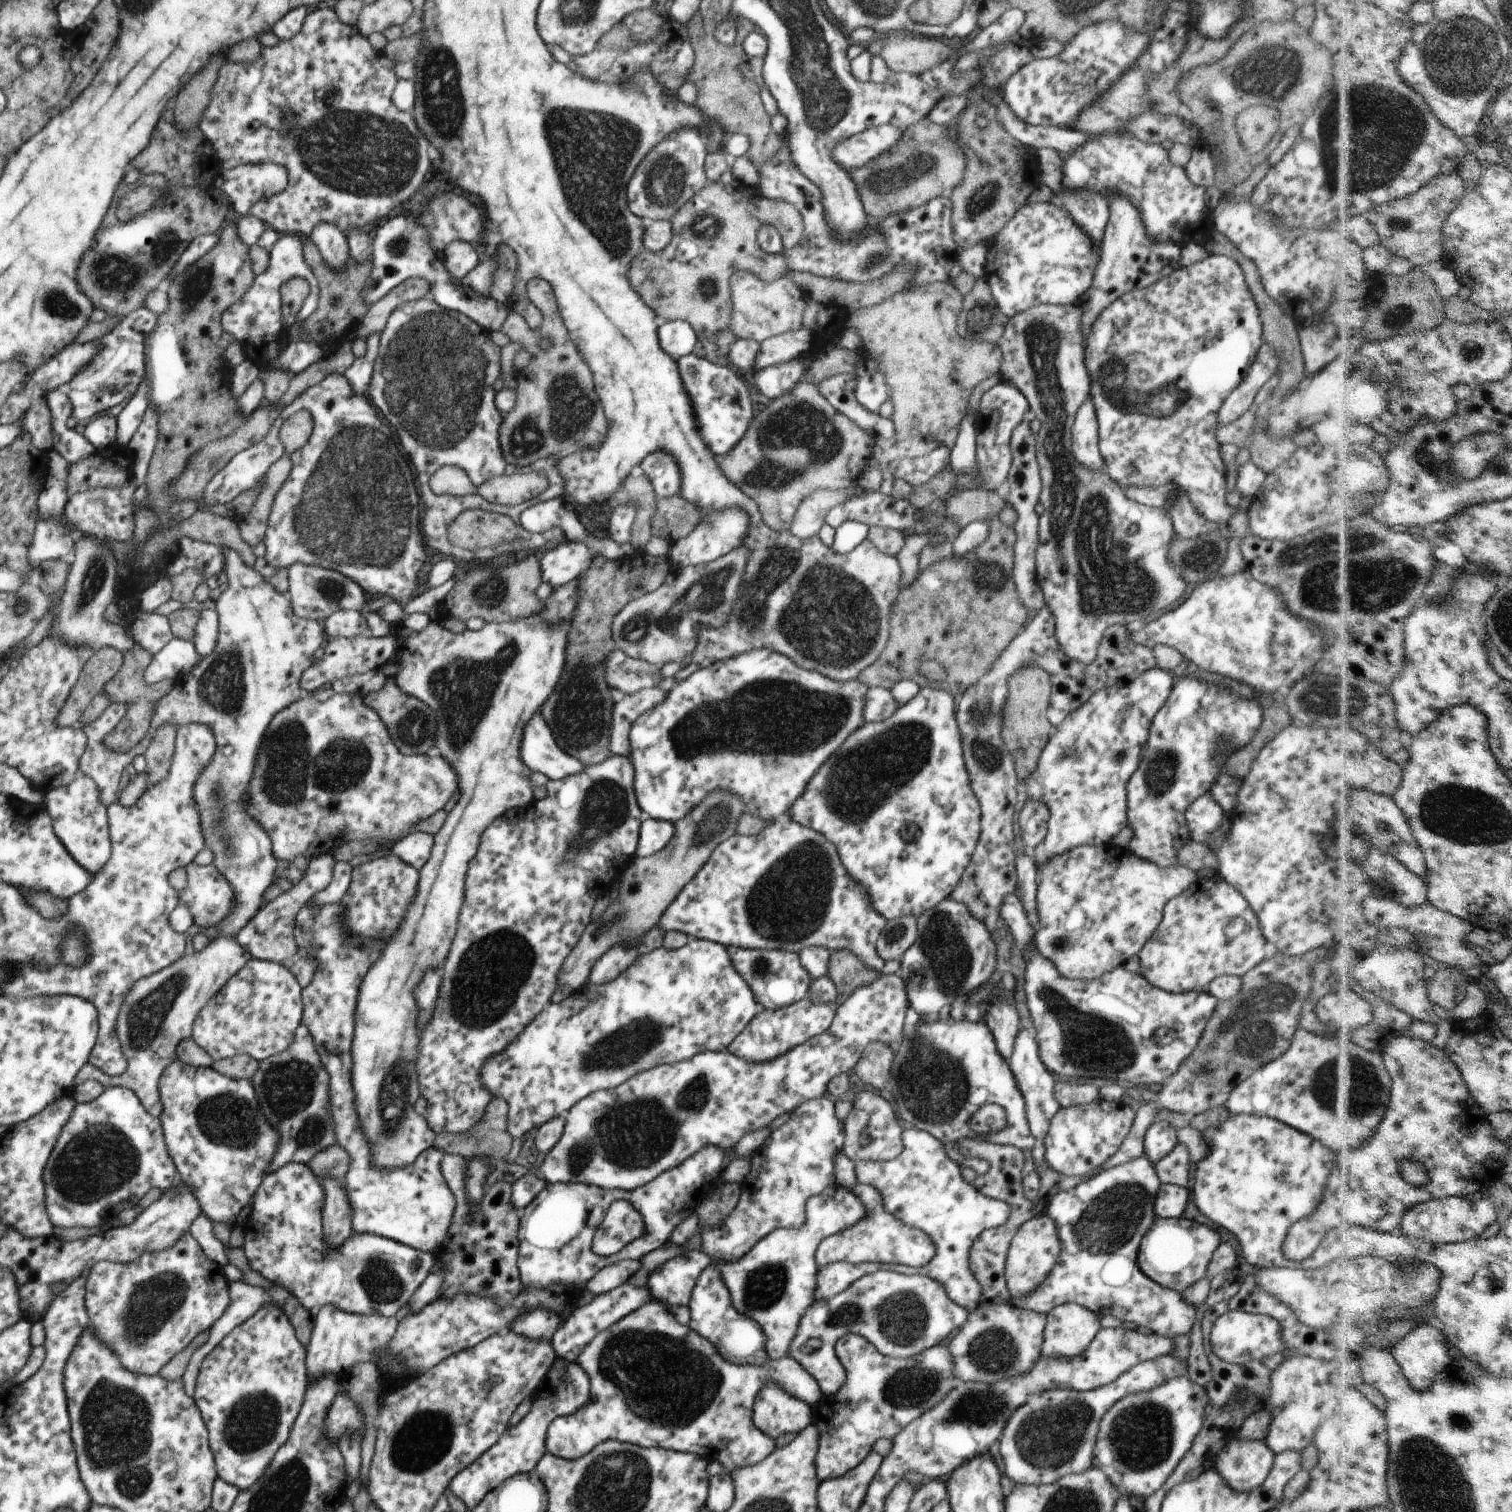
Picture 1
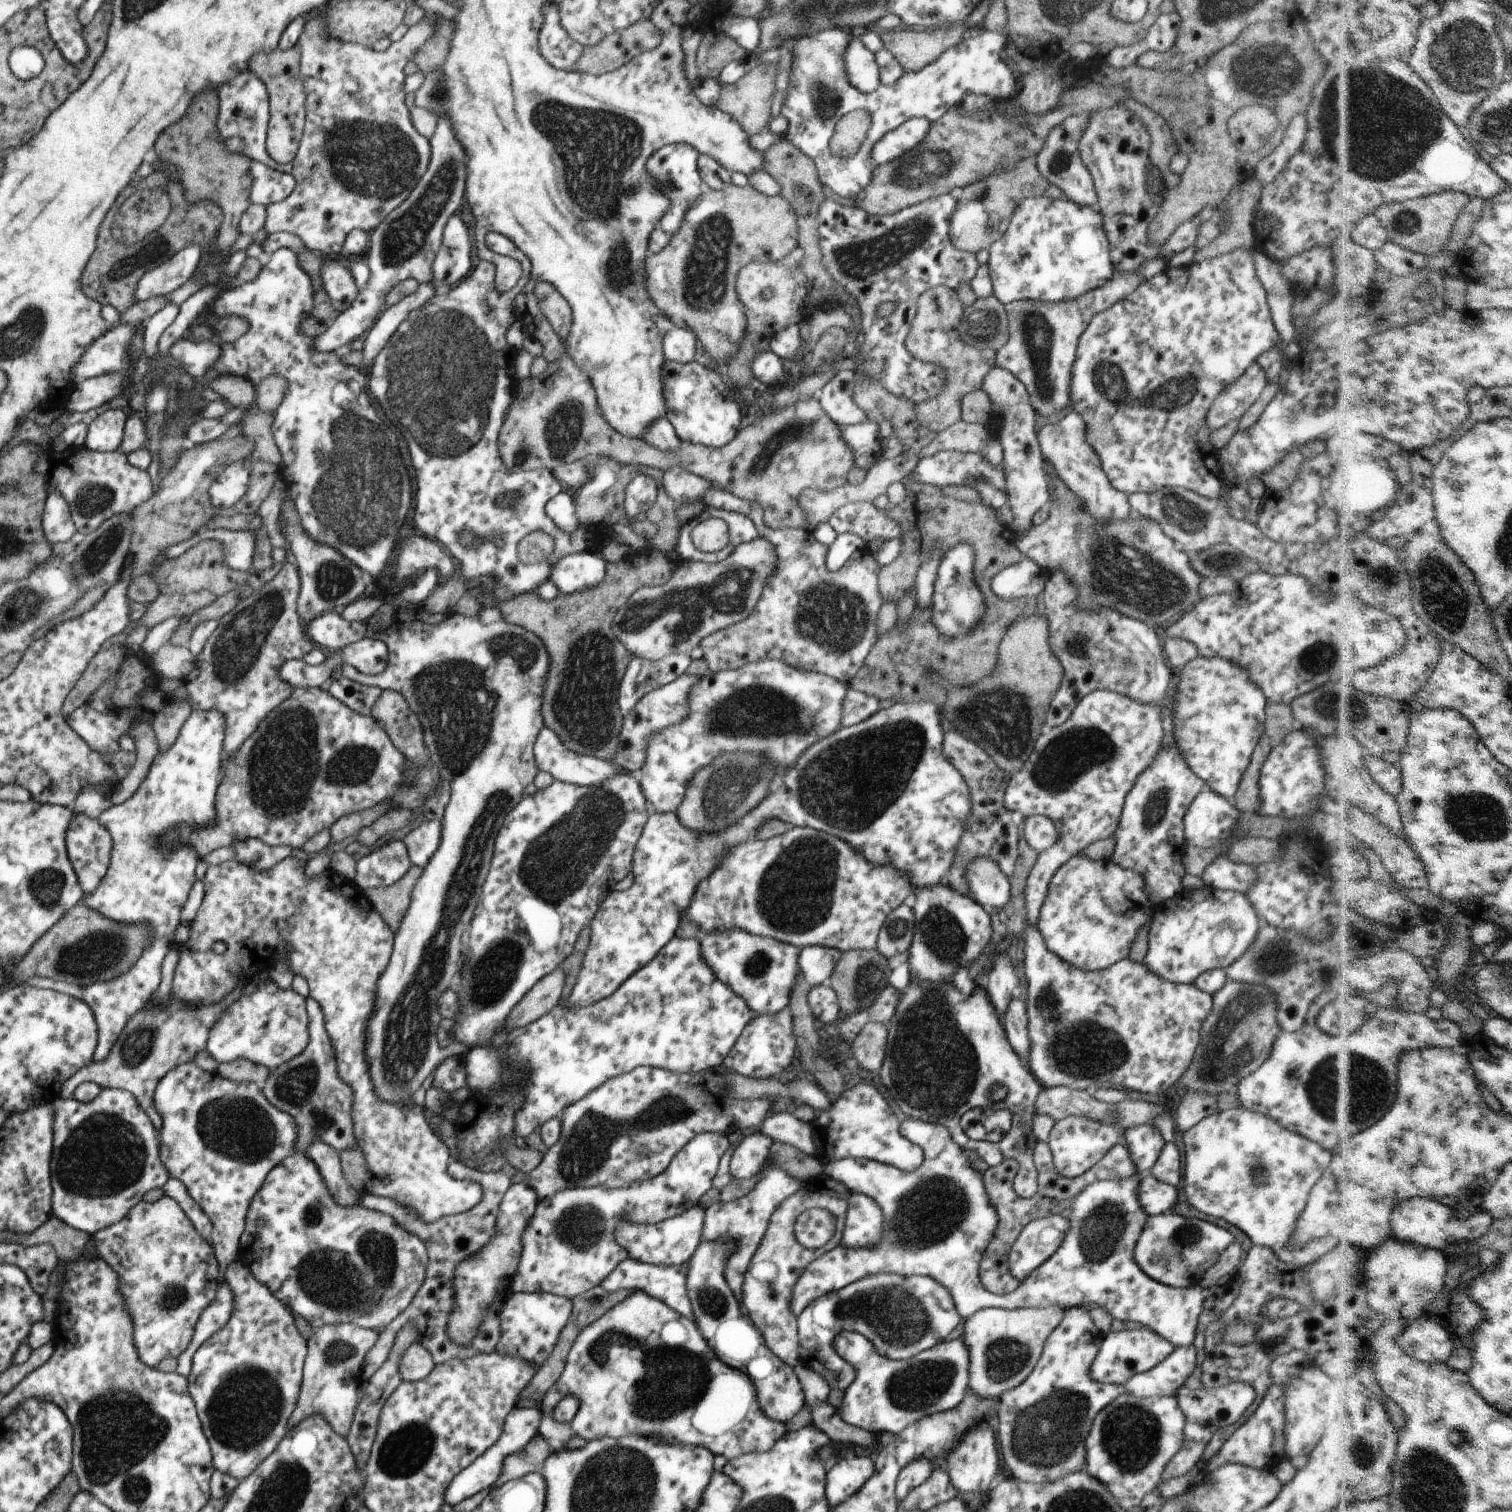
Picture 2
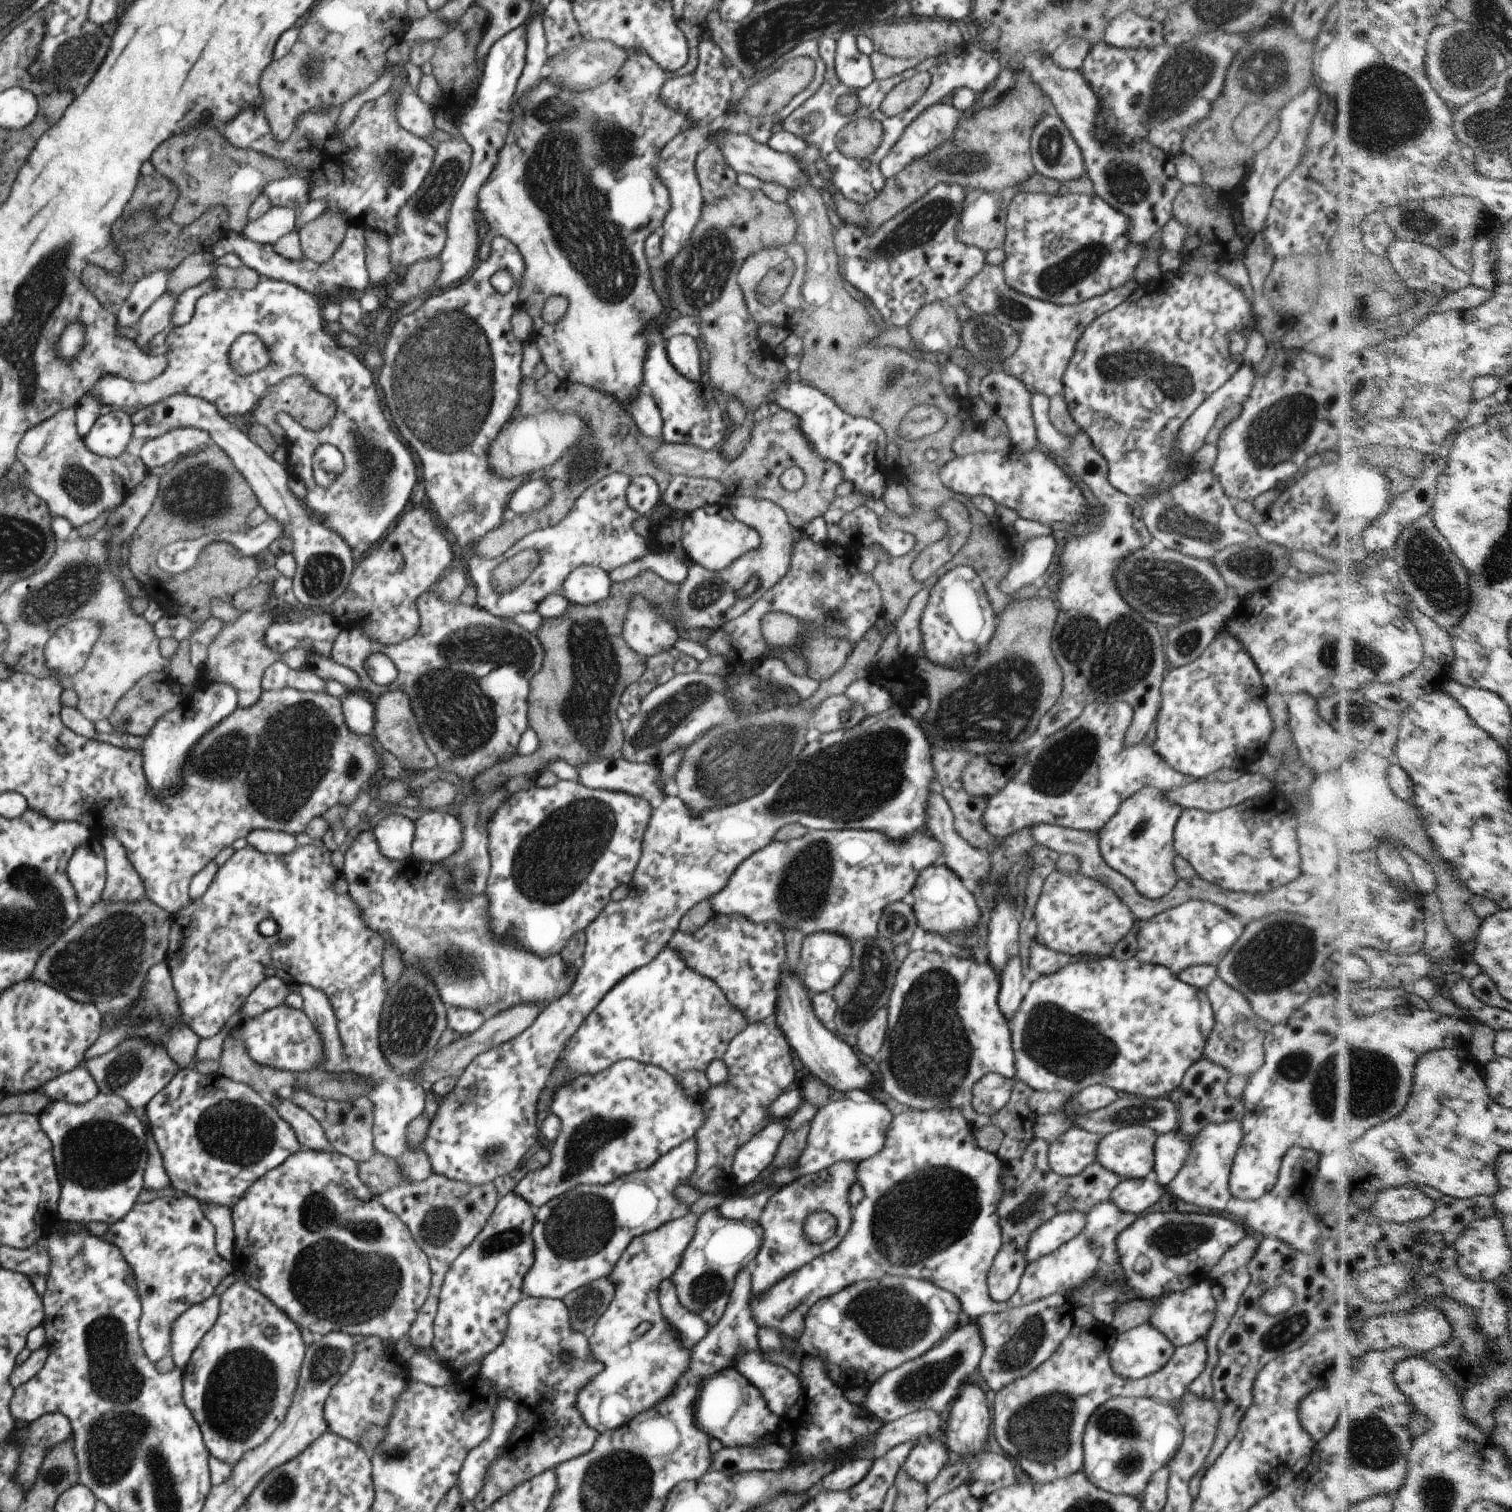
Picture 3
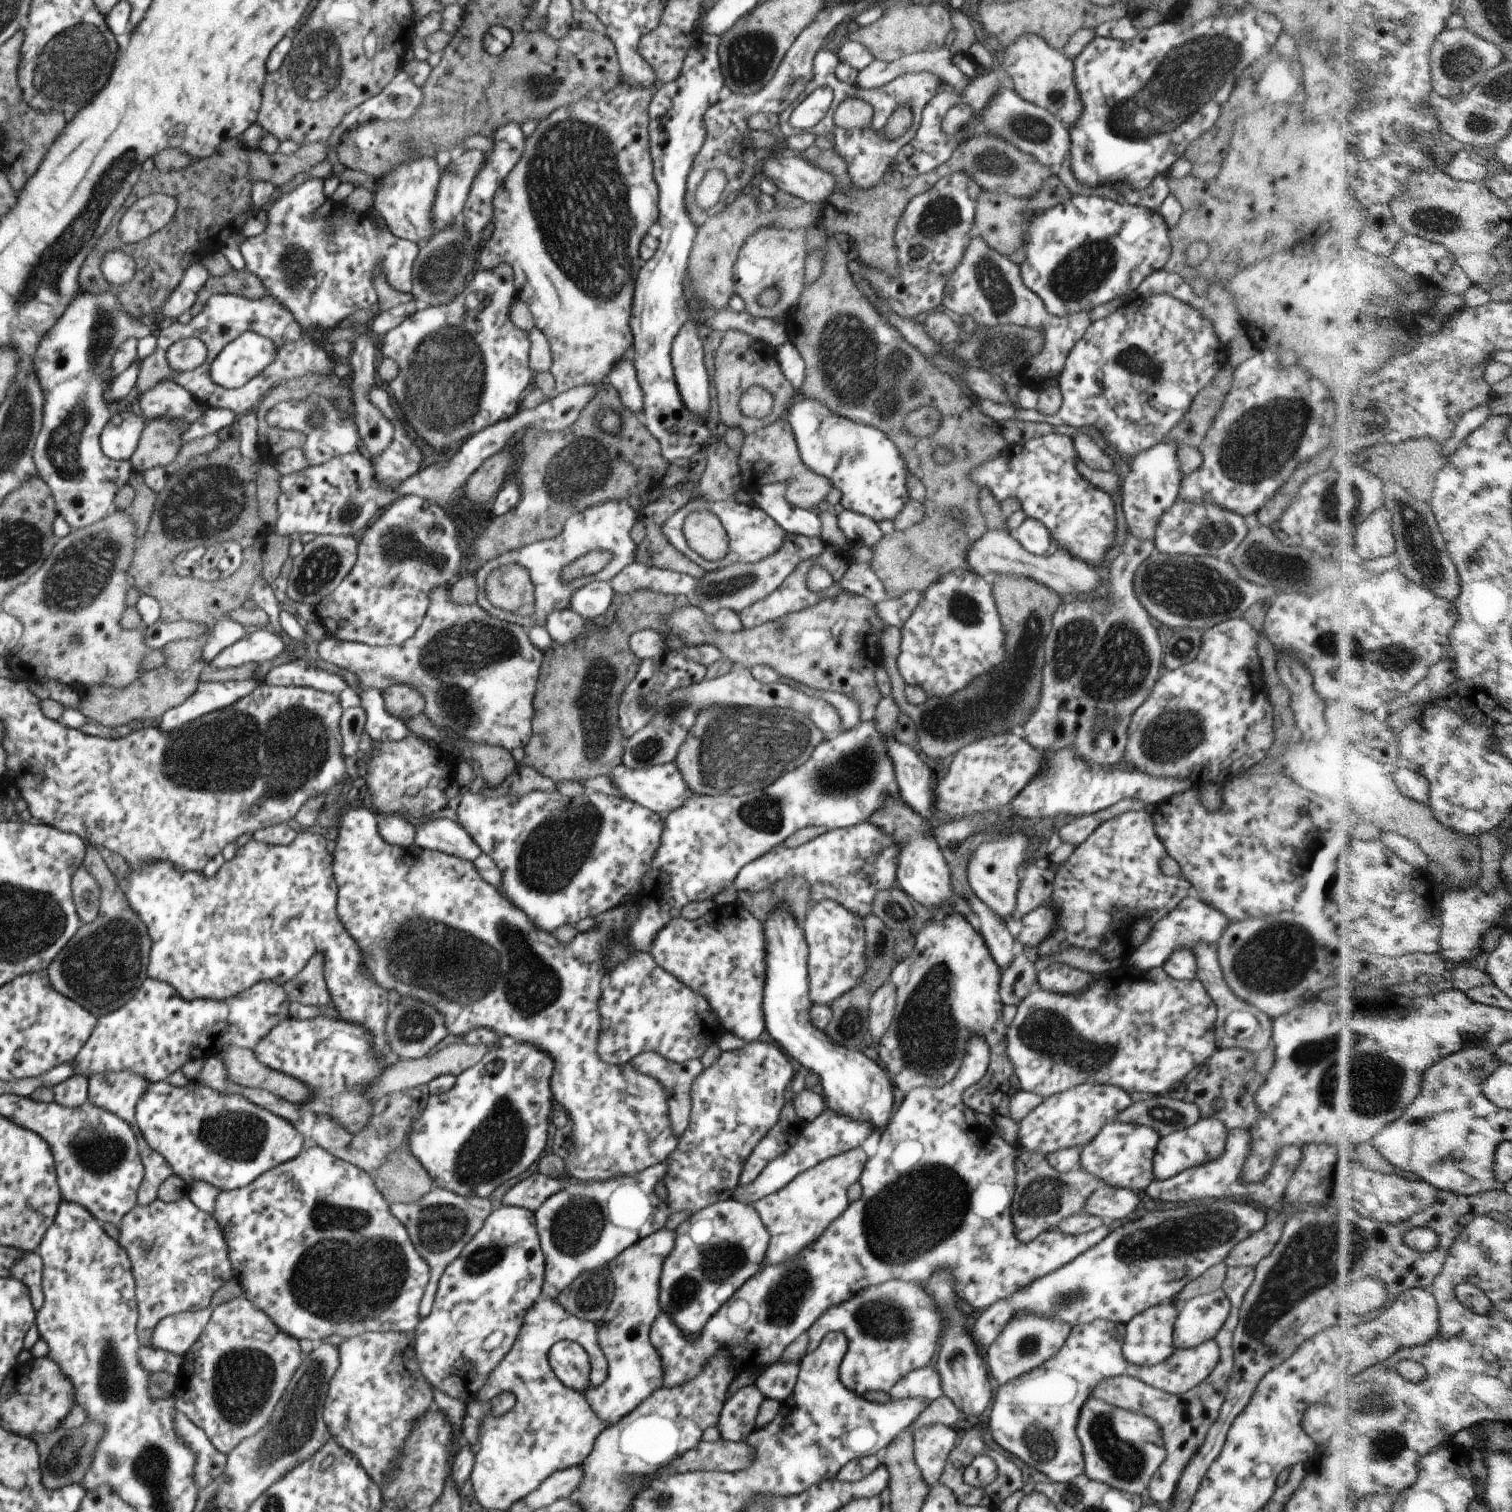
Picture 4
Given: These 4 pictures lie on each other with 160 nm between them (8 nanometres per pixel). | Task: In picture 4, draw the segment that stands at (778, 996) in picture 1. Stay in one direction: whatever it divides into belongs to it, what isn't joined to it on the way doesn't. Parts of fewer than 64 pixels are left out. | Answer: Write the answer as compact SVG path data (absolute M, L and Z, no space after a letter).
M736 901L722 907L716 906L693 920L677 915L655 933L645 952L651 955L657 966L705 998L725 1033L729 1032L749 1042L764 1036L765 1025L761 1008L765 972L764 946L764 927L761 921L755 919Z

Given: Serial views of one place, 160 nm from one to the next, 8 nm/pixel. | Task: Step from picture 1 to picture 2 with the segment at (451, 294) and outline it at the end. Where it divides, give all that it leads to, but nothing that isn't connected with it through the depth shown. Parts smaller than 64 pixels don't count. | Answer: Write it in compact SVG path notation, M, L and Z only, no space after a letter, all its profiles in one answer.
M436 118L436 127L428 143L430 144L430 159L423 176L411 189L407 198L399 206L396 206L368 235L368 246L365 248L362 257L370 274L367 284L361 290L358 290L352 305L347 310L337 314L325 332L314 338L313 346L318 351L340 352L345 349L361 351L364 335L371 328L378 315L385 309L384 298L389 290L405 279L413 278L418 284L431 280L432 262L442 239L443 227L446 220L457 212L461 204L464 203L465 152L463 152L461 144L455 140L451 122L447 118Z

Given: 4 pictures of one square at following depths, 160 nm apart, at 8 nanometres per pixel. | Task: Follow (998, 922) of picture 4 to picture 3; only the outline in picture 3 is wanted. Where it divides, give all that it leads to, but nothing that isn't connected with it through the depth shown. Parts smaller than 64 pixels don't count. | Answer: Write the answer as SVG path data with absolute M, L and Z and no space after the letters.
M1013 955L1001 967L999 976L999 988L997 995L997 1004L1000 1013L1009 1020L1019 1006L1023 998L1021 992L1021 978L1023 968L1021 968L1020 956Z

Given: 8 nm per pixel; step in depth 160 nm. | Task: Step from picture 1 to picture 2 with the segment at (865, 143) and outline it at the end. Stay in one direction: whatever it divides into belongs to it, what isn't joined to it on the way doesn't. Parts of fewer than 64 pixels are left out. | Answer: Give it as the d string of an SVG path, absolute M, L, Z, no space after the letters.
M913 117L884 134L874 145L871 158L875 166L885 165L917 146L927 134L930 122L926 118Z

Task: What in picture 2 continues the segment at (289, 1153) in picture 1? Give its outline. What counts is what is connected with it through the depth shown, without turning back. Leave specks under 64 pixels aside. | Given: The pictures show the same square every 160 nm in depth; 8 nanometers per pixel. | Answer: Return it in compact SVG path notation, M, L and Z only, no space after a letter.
M307 996L304 1010L308 1022L307 1046L295 1058L270 1069L261 1086L263 1096L278 1111L286 1112L298 1126L295 1150L305 1153L313 1139L328 1144L338 1153L357 1148L351 1118L353 1093L336 1073L333 1045L324 1027L321 1007Z

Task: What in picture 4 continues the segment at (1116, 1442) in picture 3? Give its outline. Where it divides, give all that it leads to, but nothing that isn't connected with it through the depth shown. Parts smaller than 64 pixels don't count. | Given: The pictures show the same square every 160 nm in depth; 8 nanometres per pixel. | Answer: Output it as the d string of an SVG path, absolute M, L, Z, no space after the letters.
M1089 1396L1080 1406L1075 1428L1083 1453L1083 1474L1087 1478L1112 1489L1144 1496L1152 1474L1166 1455L1160 1427L1153 1419Z

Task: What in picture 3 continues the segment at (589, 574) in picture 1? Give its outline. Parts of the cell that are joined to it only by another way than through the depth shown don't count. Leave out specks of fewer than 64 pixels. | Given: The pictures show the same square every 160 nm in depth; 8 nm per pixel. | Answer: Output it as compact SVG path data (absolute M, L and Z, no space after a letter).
M643 571L637 576L620 583L610 583L610 593L598 603L591 605L570 604L567 610L556 619L543 619L541 626L535 631L544 655L541 668L529 679L526 709L528 727L537 735L538 747L531 754L514 754L507 760L502 760L488 768L484 768L472 780L472 787L477 793L490 795L506 780L516 775L536 776L551 762L561 758L569 762L575 769L584 765L616 756L622 745L624 724L617 718L616 708L619 706L621 693L645 672L645 659L634 653L621 638L621 629L628 604L634 595L640 595L661 615L667 615L668 620L676 616L672 607L674 595L677 594L678 584L668 583L655 573Z

